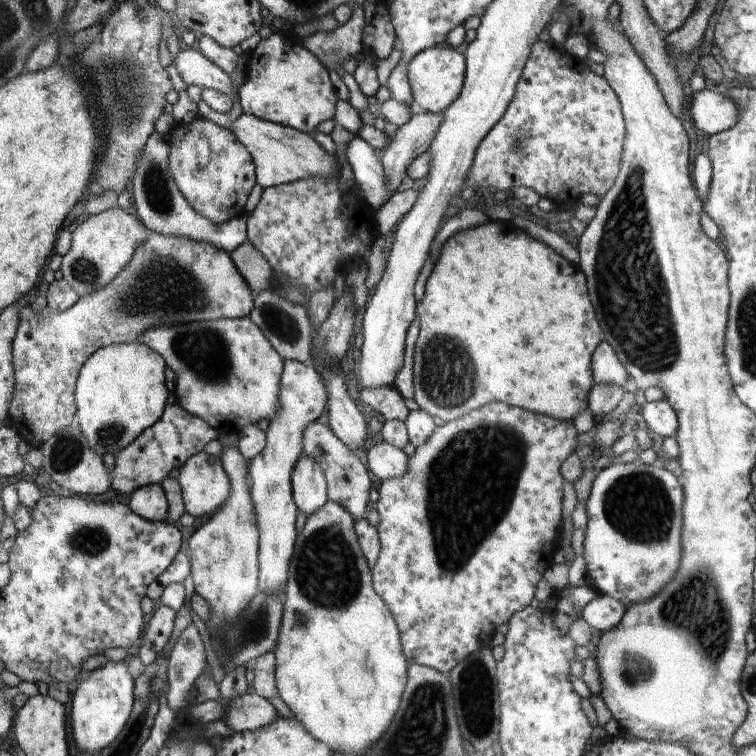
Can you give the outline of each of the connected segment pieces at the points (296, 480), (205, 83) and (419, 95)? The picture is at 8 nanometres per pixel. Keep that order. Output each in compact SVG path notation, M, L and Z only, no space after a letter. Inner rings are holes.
M300 454L291 477L294 504L302 514L310 518L328 501L324 472L312 456Z
M195 46L180 51L174 60L174 67L186 84L196 84L201 89L216 89L230 99L238 99L239 86L232 77L210 62Z
M447 44L434 45L412 58L408 64L408 82L413 102L426 112L443 112L461 95L466 74L464 55Z

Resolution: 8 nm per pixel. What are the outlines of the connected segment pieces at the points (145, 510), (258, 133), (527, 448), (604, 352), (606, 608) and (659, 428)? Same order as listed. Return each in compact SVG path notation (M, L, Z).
M161 484L135 490L130 495L129 507L134 514L150 522L168 520L168 501Z
M244 112L235 117L229 129L254 160L256 184L263 189L288 184L302 178L312 178L312 176L328 178L336 174L334 158L322 150L322 146L314 140L313 134L288 128Z
M494 402L494 404L486 404L482 408L472 410L456 420L450 420L443 426L436 427L436 430L426 438L426 442L422 446L416 446L415 452L407 456L408 468L404 470L400 478L382 480L378 490L379 499L375 504L379 515L379 524L376 528L379 534L380 554L378 554L376 564L372 566L371 575L376 594L384 600L384 604L394 616L396 626L400 631L403 655L408 666L416 663L434 668L444 674L449 673L458 662L462 662L472 652L480 648L490 648L489 640L498 626L508 622L512 615L524 610L532 602L536 584L542 580L546 570L552 568L554 556L562 547L561 512L565 480L562 478L560 467L562 462L580 446L578 436L578 430L573 422L560 422L546 414L534 414L522 408Z
M602 340L594 350L590 370L592 370L592 388L596 384L614 384L618 388L624 388L627 381L633 381L606 340Z
M599 594L583 608L582 617L592 628L603 632L610 632L610 628L616 628L624 616L626 607L622 602L610 598L605 594Z
M666 399L646 402L642 405L642 418L652 432L658 436L675 438L677 435L677 416Z

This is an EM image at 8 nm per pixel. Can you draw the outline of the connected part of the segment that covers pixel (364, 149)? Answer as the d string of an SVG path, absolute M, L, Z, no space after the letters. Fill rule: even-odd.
M356 136L346 148L346 156L361 195L374 210L379 210L390 198L390 186L386 182L381 160L376 158L374 147Z

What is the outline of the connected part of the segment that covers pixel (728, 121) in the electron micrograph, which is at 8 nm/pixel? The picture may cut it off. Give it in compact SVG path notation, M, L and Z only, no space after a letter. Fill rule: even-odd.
M702 89L689 96L688 112L696 128L706 136L728 130L738 122L740 110L736 102L714 90Z

